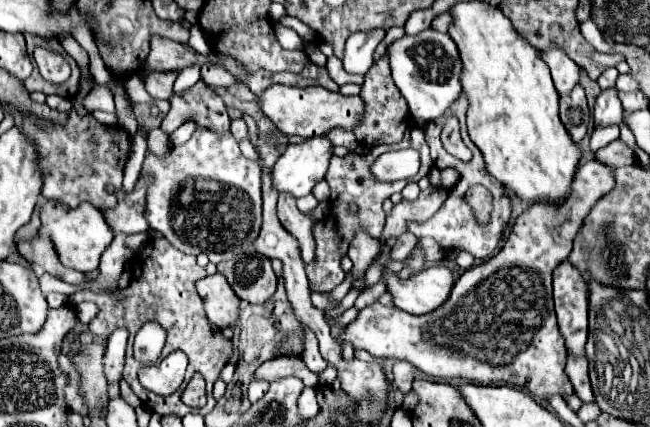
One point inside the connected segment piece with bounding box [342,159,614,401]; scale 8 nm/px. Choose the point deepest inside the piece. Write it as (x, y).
(499, 326)

